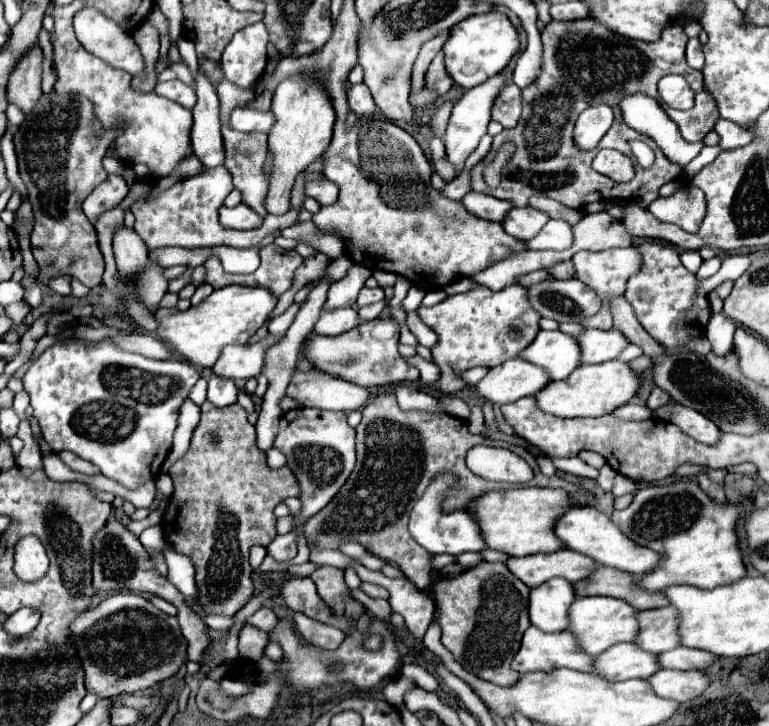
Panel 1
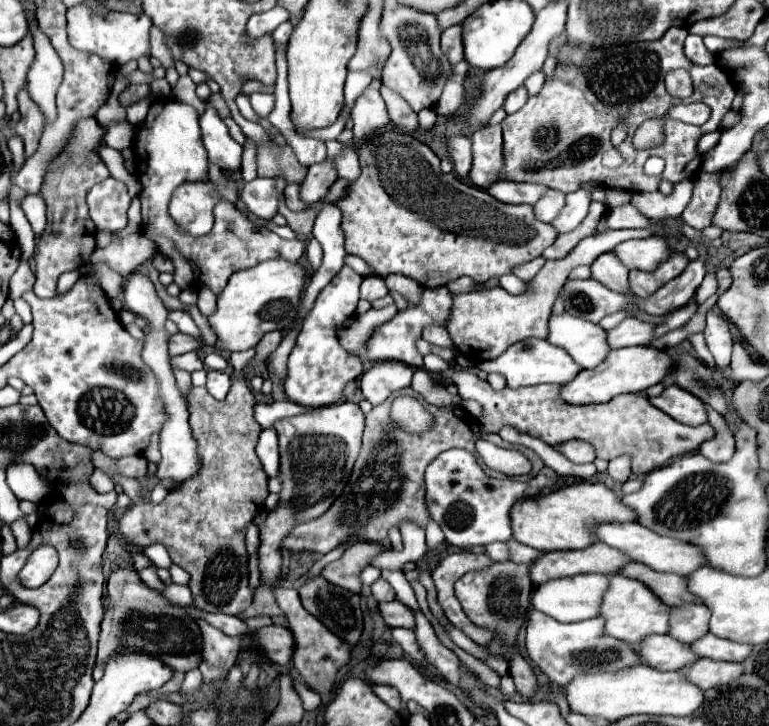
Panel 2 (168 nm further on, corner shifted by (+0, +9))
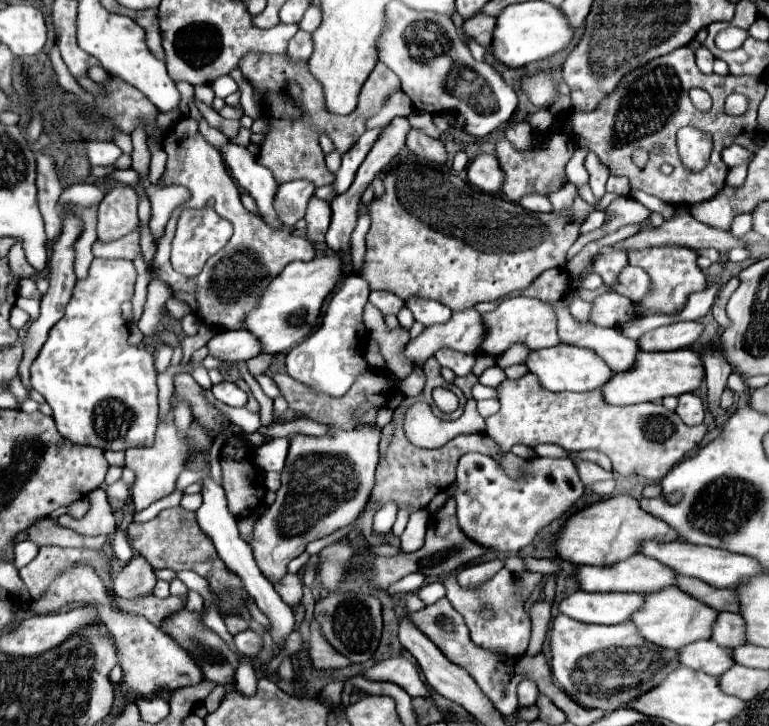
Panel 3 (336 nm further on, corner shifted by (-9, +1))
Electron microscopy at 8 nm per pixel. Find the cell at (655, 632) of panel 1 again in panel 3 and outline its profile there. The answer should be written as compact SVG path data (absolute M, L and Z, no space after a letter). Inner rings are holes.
M720 613L712 627L712 641L716 641L720 647L738 647L746 643L744 639L744 623L738 613Z

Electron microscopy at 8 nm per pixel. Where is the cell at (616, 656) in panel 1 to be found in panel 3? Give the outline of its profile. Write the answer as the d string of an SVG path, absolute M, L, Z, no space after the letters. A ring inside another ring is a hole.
M694 641L678 651L678 659L682 659L680 665L696 669L696 671L706 671L708 675L720 677L724 671L728 671L734 661L730 657L730 649L716 645L714 641ZM726 655L728 655L728 665L726 665Z

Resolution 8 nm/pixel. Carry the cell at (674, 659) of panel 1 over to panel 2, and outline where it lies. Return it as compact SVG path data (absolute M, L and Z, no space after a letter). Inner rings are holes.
M713 633L705 635L705 639L699 639L697 643L691 643L691 647L701 657L721 659L721 661L745 661L753 649L751 645L741 645L729 639L721 639Z

